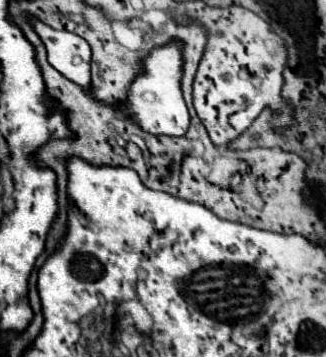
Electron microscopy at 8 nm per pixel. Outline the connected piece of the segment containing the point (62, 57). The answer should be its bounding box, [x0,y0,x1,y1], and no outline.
[33,21,91,93]

